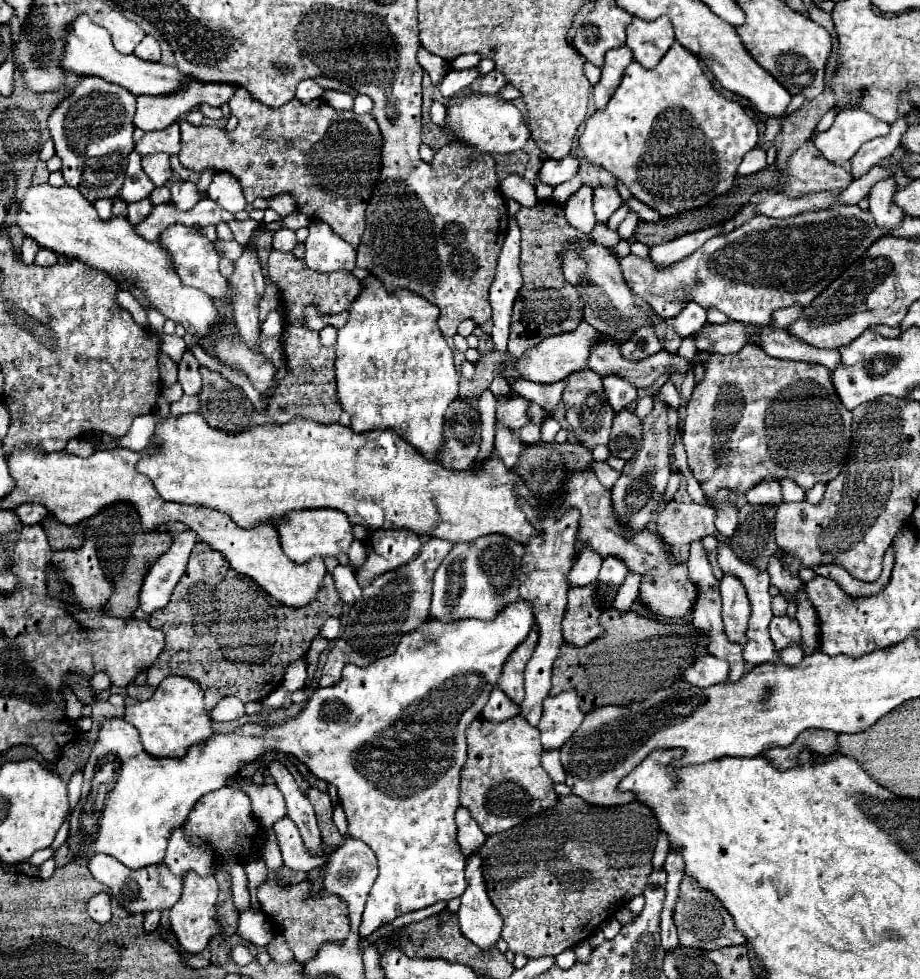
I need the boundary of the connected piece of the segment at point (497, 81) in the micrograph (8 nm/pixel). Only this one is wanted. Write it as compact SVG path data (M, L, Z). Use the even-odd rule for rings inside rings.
M490 71L484 77L478 77L472 85L470 91L474 93L486 93L486 95L496 95L500 89L504 89L508 85L508 81L504 79L504 75L500 75L500 71Z

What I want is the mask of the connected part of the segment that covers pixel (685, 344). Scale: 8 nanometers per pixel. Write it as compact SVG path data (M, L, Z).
M692 335L682 339L682 345L680 345L680 349L678 349L678 355L680 355L682 359L686 359L688 363L694 361L694 357L696 357L696 339L694 339Z

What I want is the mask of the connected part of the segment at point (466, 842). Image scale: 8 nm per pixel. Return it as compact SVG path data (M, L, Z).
M458 807L458 811L456 811L456 825L458 825L456 843L458 843L460 851L466 857L470 857L472 853L476 853L484 845L486 835L480 831L478 823L470 817L466 807Z

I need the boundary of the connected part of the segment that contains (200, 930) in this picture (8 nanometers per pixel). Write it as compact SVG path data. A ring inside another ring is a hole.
M194 871L184 875L184 891L180 901L170 909L170 927L188 953L200 953L208 947L208 943L216 937L222 935L222 927L216 915L216 899L218 899L218 883L214 875L210 877L200 877Z

